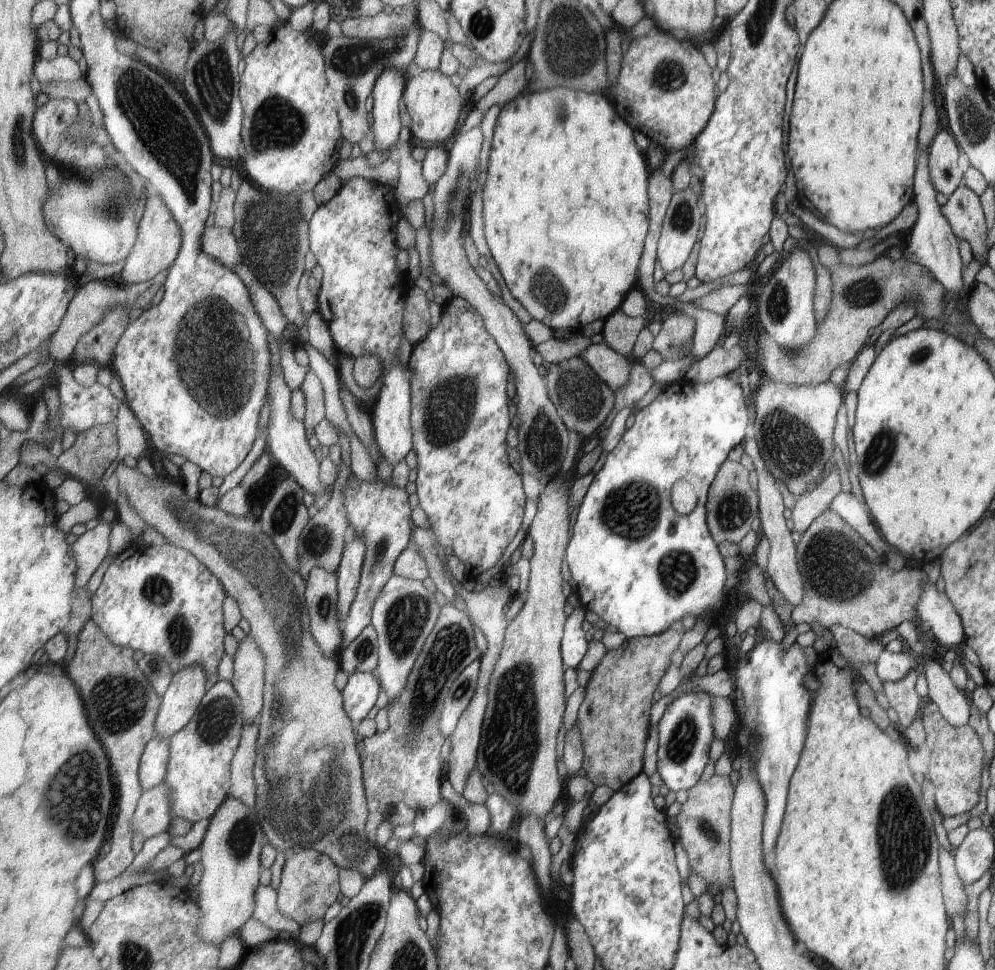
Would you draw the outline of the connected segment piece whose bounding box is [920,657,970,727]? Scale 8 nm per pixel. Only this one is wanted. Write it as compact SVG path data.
M924 657L920 671L927 686L927 700L936 705L949 725L966 725L970 714L968 694L953 685L947 672L935 660Z

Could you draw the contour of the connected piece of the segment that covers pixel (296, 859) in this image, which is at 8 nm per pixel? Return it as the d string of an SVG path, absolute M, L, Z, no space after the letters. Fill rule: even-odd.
M313 848L292 851L287 854L278 887L278 906L285 916L297 920L300 925L319 920L339 900L341 892L341 868L331 857Z

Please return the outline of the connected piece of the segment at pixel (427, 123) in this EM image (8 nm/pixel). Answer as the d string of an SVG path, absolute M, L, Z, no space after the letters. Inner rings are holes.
M415 70L409 74L405 84L403 100L407 110L411 114L411 134L423 142L429 144L443 144L456 134L459 116L463 107L463 100L458 86L443 72L438 70Z

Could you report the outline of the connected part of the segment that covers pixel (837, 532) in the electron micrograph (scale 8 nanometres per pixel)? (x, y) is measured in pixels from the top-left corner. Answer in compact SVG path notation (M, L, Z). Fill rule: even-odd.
M825 510L809 524L795 544L795 558L803 597L791 612L793 624L817 622L825 629L839 624L871 640L917 616L917 604L928 581L925 572L906 566L899 571L881 568L881 556L833 510Z

